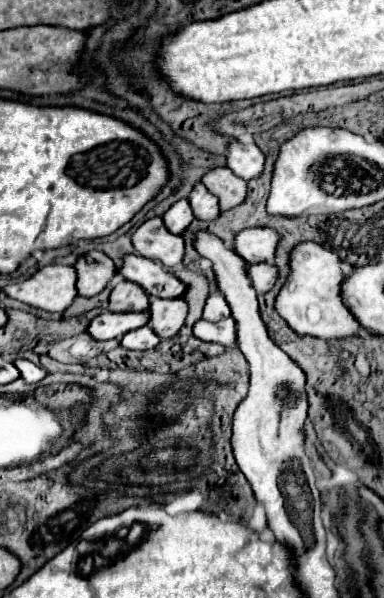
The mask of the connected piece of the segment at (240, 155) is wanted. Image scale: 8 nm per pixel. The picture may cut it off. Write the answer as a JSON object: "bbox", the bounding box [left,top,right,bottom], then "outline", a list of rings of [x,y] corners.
{"bbox":[226,139,264,181],"outline":[[[232,139],[228,143],[228,147],[226,147],[226,165],[234,171],[234,175],[238,175],[244,181],[250,181],[250,179],[254,179],[254,177],[258,177],[262,173],[262,169],[264,169],[264,155],[252,141],[242,143],[238,139]]]}

